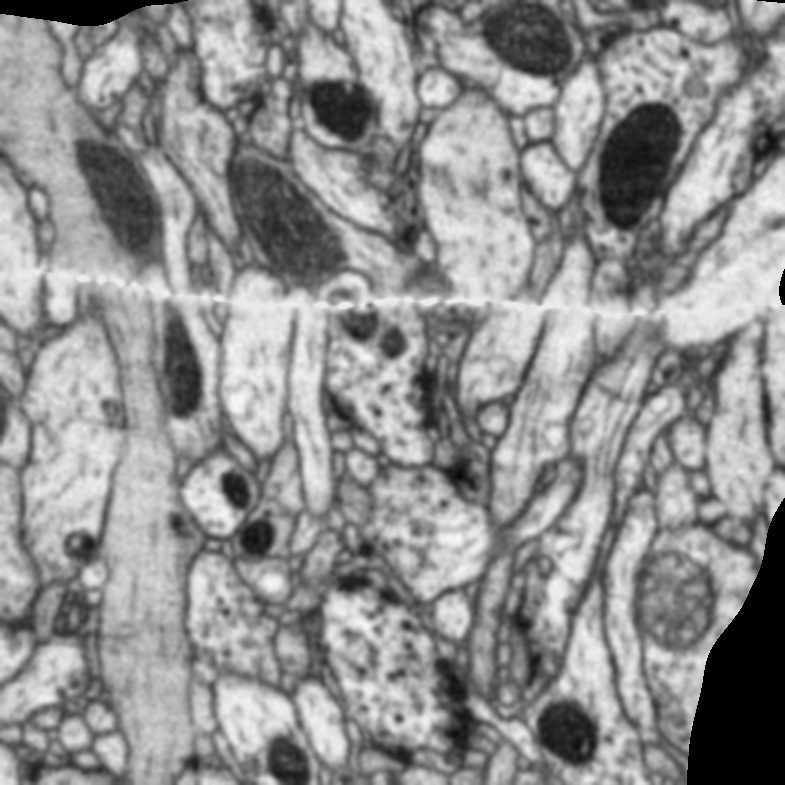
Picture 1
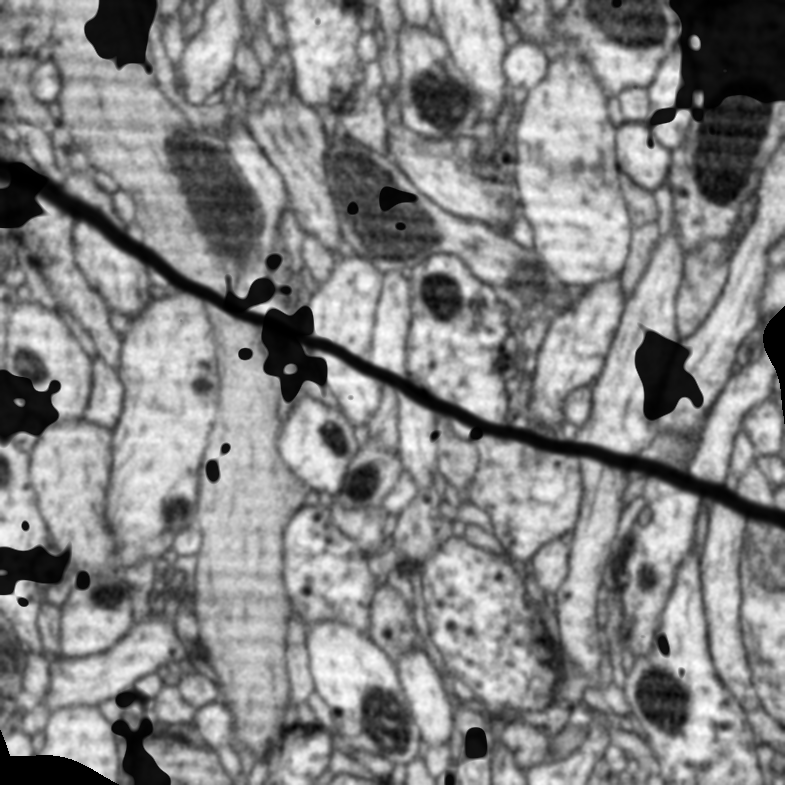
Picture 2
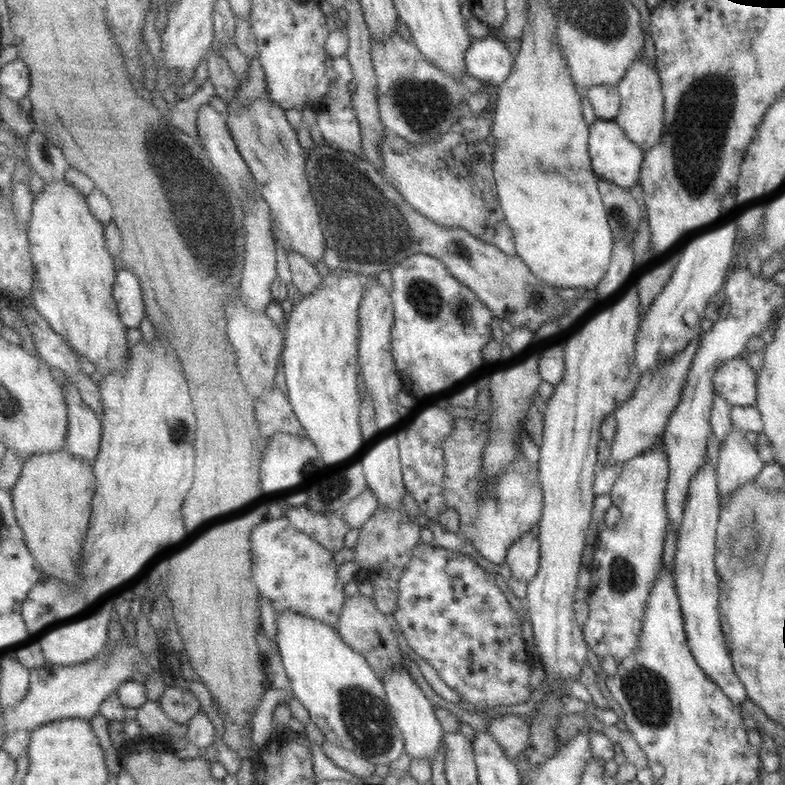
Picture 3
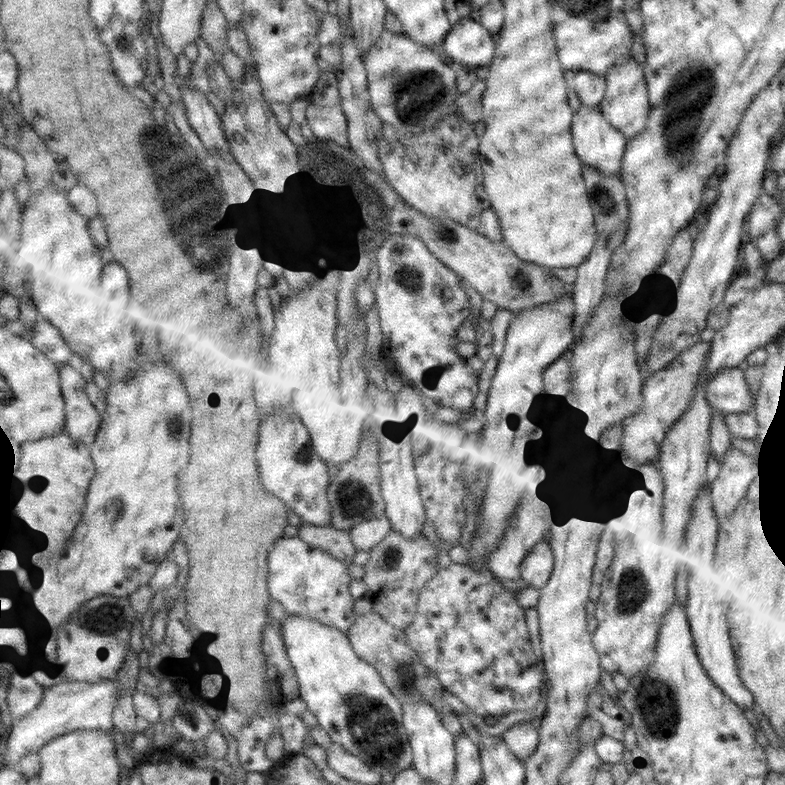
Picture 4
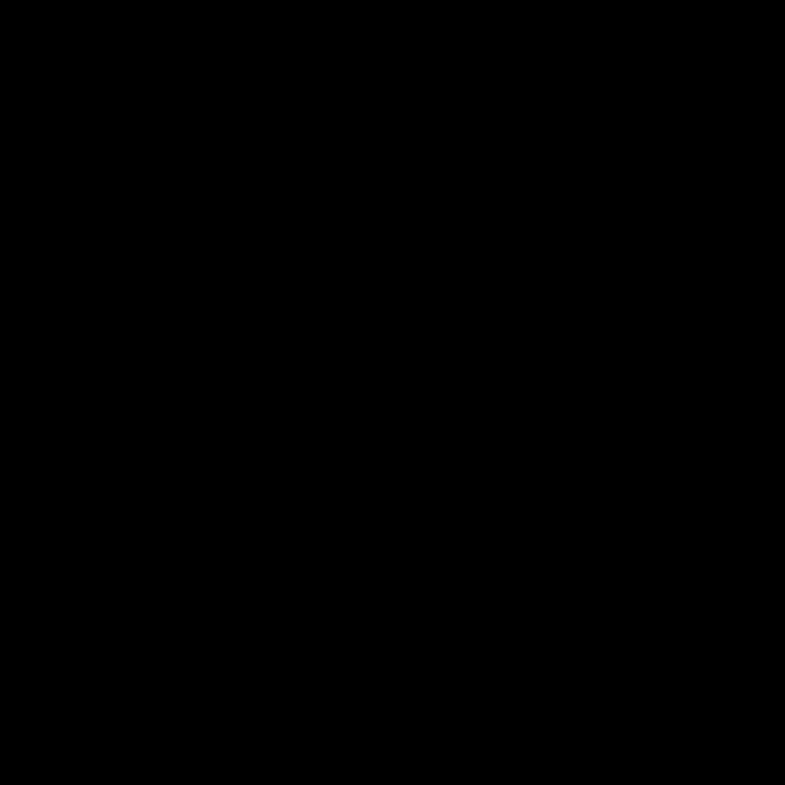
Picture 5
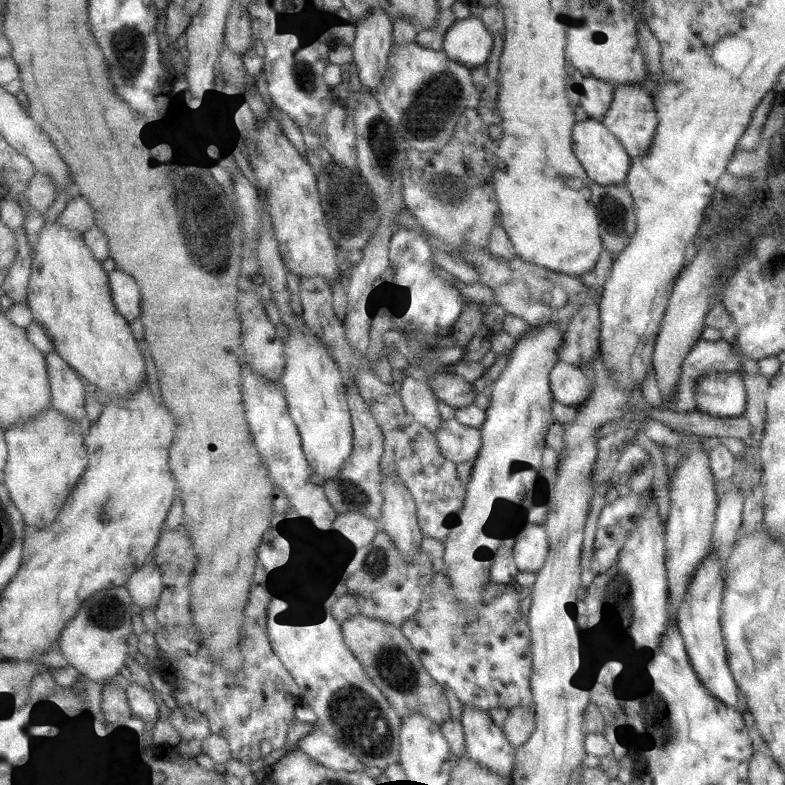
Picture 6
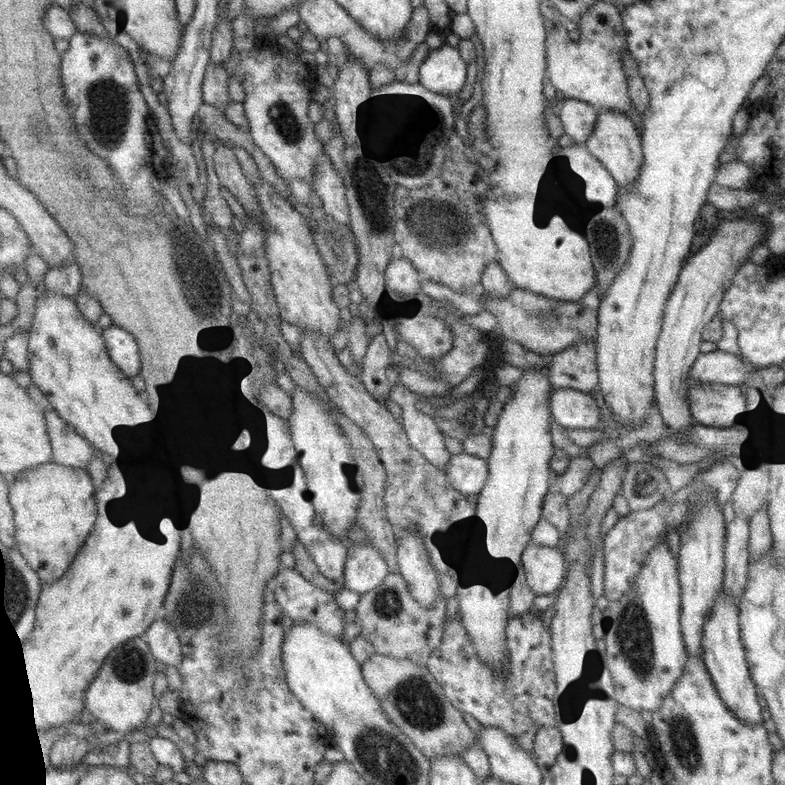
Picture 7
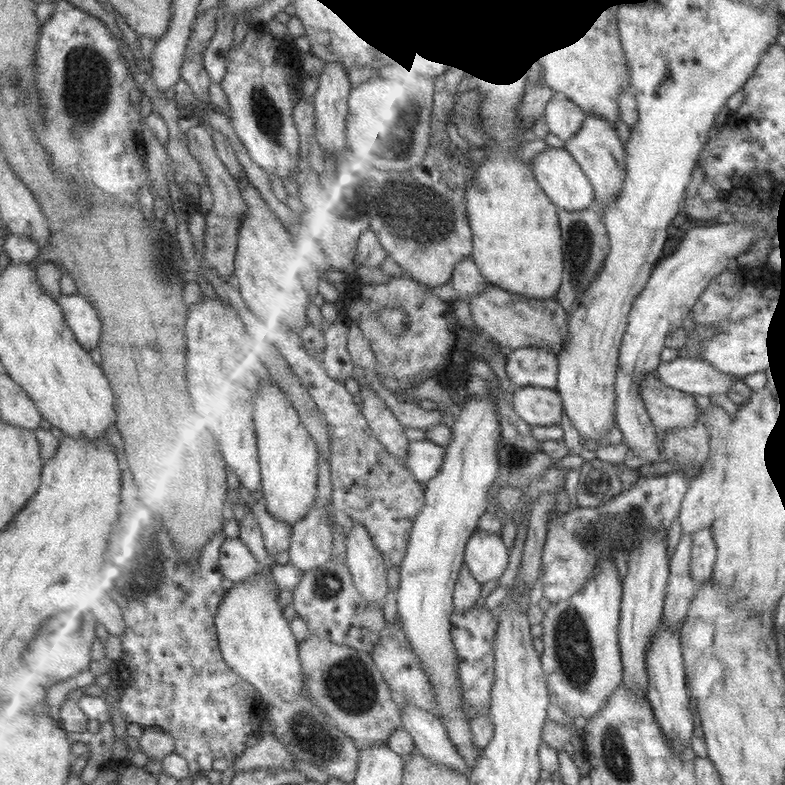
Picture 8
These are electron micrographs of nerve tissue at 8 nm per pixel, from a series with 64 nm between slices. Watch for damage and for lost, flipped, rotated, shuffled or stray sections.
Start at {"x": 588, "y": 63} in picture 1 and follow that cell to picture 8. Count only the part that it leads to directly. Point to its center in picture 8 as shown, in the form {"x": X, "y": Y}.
{"x": 597, "y": 148}

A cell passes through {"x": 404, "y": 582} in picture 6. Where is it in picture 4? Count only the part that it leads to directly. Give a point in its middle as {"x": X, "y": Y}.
{"x": 400, "y": 569}

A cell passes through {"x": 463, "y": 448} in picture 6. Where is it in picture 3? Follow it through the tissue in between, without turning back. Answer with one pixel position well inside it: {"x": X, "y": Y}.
{"x": 437, "y": 423}

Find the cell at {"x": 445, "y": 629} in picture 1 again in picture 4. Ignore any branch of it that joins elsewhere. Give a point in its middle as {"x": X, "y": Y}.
{"x": 539, "y": 567}

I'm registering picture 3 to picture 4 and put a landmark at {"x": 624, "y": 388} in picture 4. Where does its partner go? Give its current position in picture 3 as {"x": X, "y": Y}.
{"x": 622, "y": 377}

